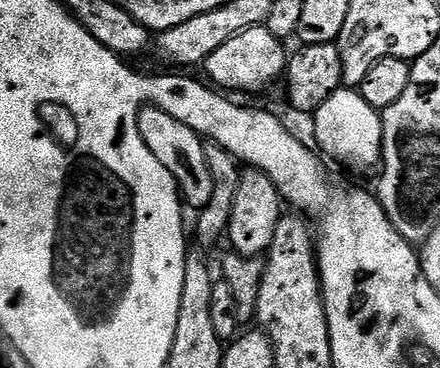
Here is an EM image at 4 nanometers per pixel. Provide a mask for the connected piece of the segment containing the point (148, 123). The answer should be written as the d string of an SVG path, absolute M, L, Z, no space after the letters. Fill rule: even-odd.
M150 103L139 111L137 116L137 126L139 135L143 135L143 143L163 163L167 171L175 179L178 189L181 190L181 196L184 204L190 210L200 211L211 203L213 194L213 176L207 167L207 155L205 154L206 142L201 141L201 137L185 121L180 121L173 113L168 113L165 109L160 109L160 104ZM190 205L190 206L189 206Z

